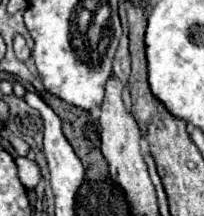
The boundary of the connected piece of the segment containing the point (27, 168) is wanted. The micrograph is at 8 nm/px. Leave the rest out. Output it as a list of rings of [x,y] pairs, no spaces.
[[[16,157],[16,165],[18,165],[18,175],[20,175],[20,181],[24,183],[24,187],[34,189],[40,181],[38,165],[28,157]]]

